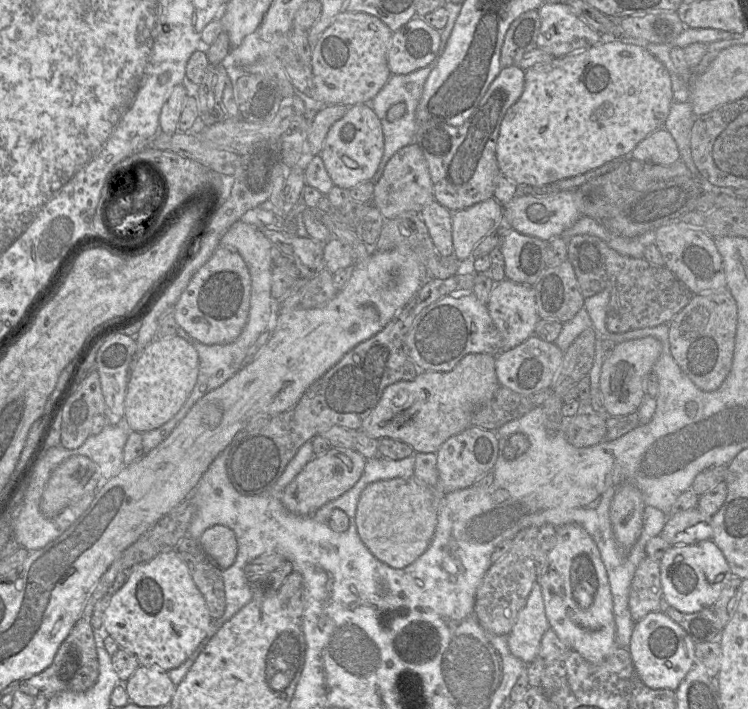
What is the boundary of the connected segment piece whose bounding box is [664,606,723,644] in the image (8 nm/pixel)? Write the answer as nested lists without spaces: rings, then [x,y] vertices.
[[[670,606],[664,613],[685,630],[694,644],[720,642],[723,629],[720,629],[720,623],[711,607],[704,608],[699,612],[682,613]]]

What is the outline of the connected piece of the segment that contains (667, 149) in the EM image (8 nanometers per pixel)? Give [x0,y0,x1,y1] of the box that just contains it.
[631,127,680,166]

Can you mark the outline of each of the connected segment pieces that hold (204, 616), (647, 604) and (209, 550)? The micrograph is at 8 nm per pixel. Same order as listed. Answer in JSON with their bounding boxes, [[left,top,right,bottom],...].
[[103,550,213,671],[628,557,662,622],[199,525,238,570]]

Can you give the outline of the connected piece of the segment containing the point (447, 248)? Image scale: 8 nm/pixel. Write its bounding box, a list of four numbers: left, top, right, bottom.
[420,200,453,255]

